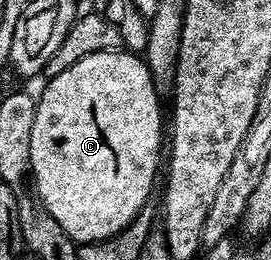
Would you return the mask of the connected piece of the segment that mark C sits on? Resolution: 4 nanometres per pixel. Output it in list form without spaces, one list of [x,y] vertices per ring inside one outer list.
[[[116,51],[114,53],[94,53],[85,55],[85,59],[80,59],[73,63],[73,67],[65,67],[61,75],[50,78],[46,82],[47,86],[43,89],[43,94],[38,94],[35,106],[37,115],[33,119],[33,131],[31,132],[31,146],[29,155],[31,156],[31,176],[35,186],[36,194],[43,205],[61,223],[61,227],[76,243],[86,243],[89,241],[104,241],[113,235],[117,235],[141,211],[143,205],[152,200],[151,188],[155,185],[155,172],[160,172],[161,157],[159,161],[159,148],[165,145],[165,109],[159,106],[161,94],[155,89],[154,80],[150,75],[150,67],[142,56],[130,51]]]

